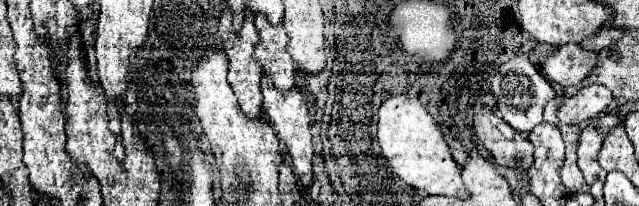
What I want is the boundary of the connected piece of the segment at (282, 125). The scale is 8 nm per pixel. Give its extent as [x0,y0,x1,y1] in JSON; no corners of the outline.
[262,76,312,186]

